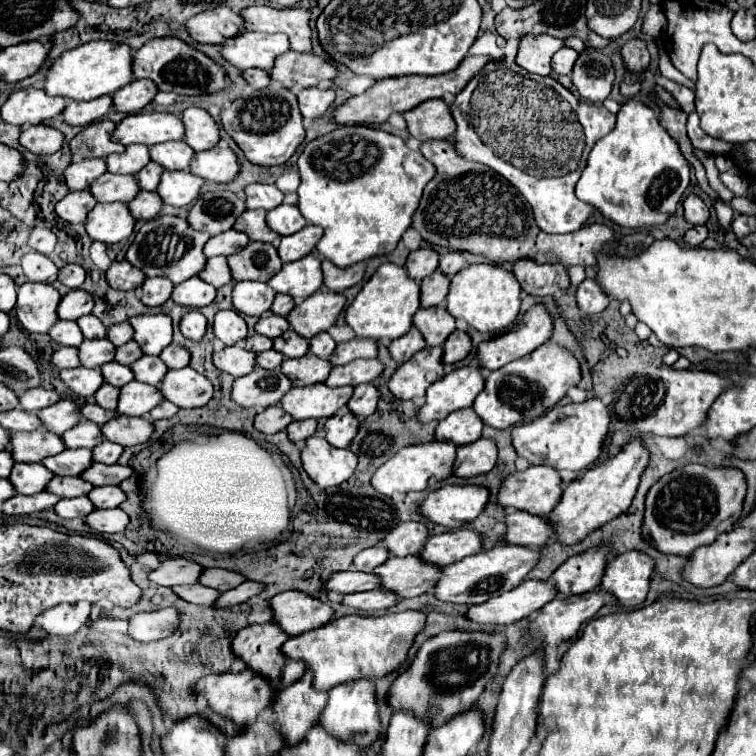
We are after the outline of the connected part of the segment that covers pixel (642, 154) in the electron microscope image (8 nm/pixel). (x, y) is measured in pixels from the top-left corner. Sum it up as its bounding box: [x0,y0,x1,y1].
[577,99,689,227]

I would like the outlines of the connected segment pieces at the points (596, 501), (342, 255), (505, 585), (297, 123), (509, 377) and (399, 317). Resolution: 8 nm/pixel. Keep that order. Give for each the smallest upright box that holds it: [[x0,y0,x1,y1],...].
[[549,437,649,545],[297,125,435,267],[435,545,539,605],[221,81,305,165],[473,341,581,429],[345,263,421,341]]

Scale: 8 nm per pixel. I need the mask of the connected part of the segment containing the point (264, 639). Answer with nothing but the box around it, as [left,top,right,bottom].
[231,621,305,689]

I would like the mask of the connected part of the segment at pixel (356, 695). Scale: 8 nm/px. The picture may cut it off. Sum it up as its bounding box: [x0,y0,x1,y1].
[319,679,381,747]

